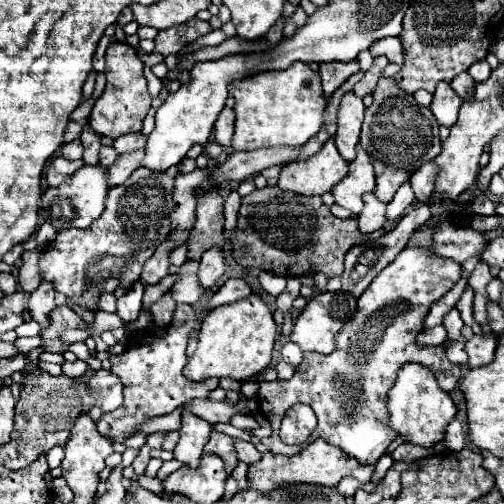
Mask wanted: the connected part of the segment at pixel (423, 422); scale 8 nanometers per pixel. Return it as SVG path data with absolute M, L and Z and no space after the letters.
M405 363L399 373L395 385L389 389L389 425L399 433L405 435L409 443L431 447L439 439L443 439L445 427L455 417L457 409L447 391L439 387L435 373L419 363Z

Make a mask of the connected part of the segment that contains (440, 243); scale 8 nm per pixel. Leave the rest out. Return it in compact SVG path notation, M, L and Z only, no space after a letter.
M441 223L433 237L433 251L441 257L455 259L457 263L465 263L467 259L481 255L487 247L487 239L483 233L467 227L455 227L451 223Z

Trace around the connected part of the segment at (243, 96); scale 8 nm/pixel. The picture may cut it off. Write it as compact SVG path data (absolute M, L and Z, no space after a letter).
M293 63L285 71L257 73L257 77L247 77L233 81L229 85L229 95L235 99L235 135L233 149L237 145L303 145L313 135L319 133L323 125L323 111L327 99L323 97L321 77L307 63Z

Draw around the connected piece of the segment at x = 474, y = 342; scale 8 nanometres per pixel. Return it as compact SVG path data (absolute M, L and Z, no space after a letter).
M473 335L465 345L465 353L469 355L469 369L483 367L483 365L491 363L493 353L495 353L495 345L497 345L497 339L491 335L485 335L485 337Z

